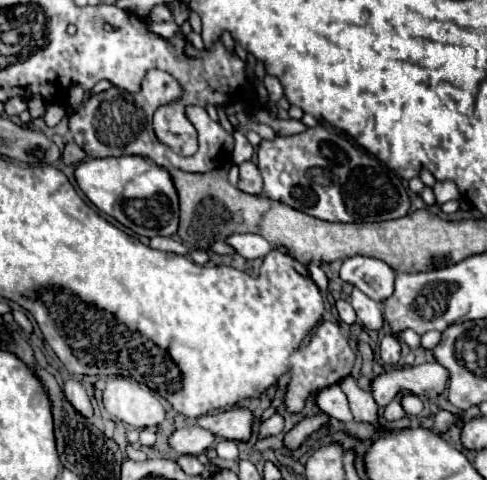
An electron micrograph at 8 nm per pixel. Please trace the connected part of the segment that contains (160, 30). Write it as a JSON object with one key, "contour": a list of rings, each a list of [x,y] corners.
{"contour":[[[146,20],[146,28],[150,28],[150,32],[162,36],[162,38],[170,38],[178,32],[178,26],[174,22],[152,22],[152,20]]]}

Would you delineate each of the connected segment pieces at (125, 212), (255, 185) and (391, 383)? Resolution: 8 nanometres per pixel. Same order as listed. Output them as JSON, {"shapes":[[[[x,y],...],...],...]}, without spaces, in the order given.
{"shapes":[[[[108,156],[84,160],[76,166],[74,178],[88,200],[106,216],[118,220],[136,236],[174,236],[178,230],[178,194],[166,170],[140,156]]],[[[242,162],[240,164],[240,180],[238,188],[246,194],[262,194],[262,176],[254,162]]],[[[438,362],[410,366],[410,368],[398,368],[392,372],[384,372],[372,378],[370,388],[376,404],[384,408],[390,404],[400,392],[410,392],[416,396],[428,396],[436,398],[444,392],[448,382],[448,372]]]]}

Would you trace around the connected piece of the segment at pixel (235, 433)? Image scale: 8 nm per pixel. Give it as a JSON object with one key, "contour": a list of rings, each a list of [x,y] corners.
{"contour":[[[232,408],[220,414],[202,416],[198,418],[196,424],[210,430],[218,438],[246,442],[252,436],[252,422],[254,422],[254,414],[250,408]]]}

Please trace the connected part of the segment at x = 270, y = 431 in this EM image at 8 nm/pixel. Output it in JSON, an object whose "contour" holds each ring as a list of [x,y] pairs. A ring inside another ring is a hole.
{"contour":[[[274,414],[270,416],[266,422],[262,422],[260,426],[260,438],[268,438],[268,436],[276,436],[280,434],[284,428],[284,418],[282,414]]]}

